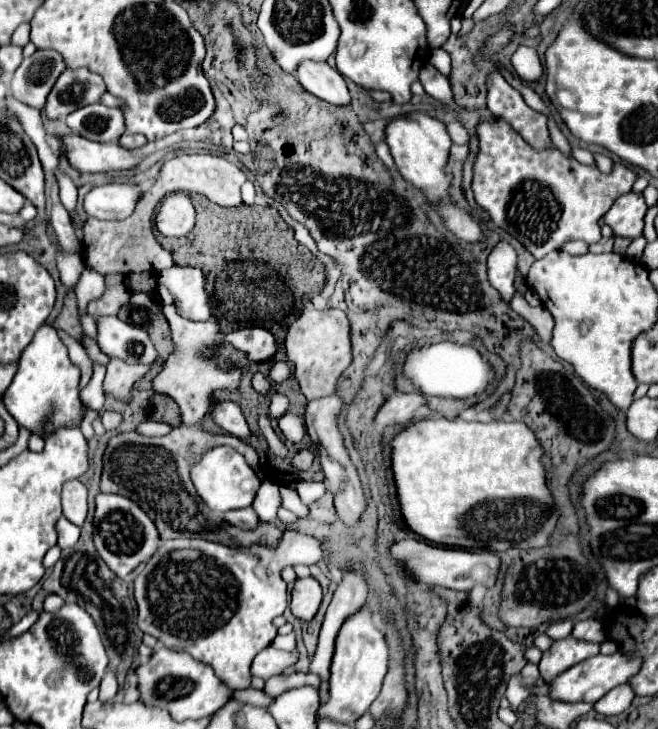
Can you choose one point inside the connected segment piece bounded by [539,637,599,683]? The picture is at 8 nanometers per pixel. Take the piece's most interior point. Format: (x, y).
(563, 654)

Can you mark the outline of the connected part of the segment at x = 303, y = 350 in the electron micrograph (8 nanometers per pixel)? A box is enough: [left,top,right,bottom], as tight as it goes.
[285,309,351,401]

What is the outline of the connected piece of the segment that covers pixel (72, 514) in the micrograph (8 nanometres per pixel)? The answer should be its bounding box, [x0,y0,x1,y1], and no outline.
[61,479,89,527]

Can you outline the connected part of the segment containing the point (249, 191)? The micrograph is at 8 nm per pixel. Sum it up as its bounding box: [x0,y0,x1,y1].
[241,180,263,205]

